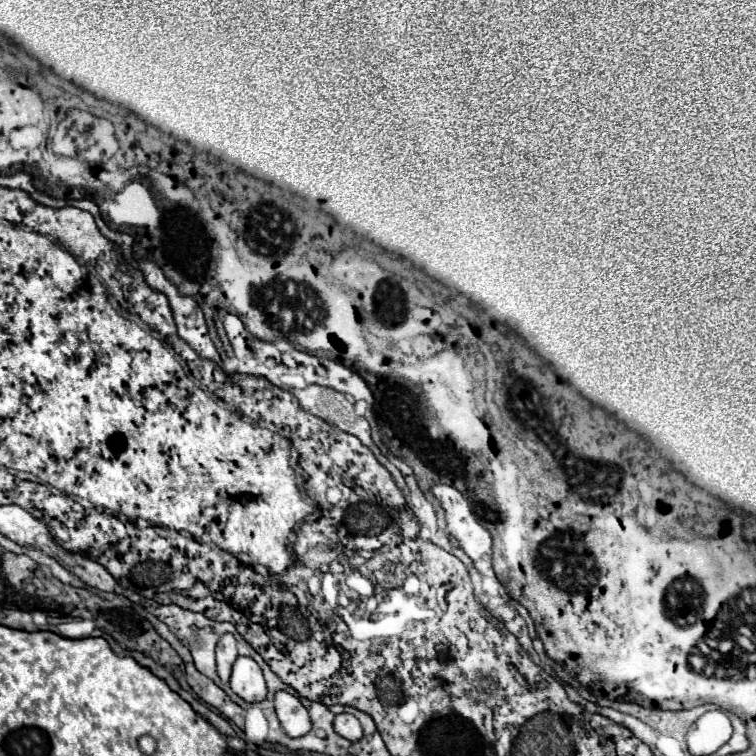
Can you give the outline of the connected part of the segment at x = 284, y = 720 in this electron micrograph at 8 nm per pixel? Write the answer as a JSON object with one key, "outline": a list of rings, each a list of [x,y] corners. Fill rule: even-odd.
{"outline":[[[287,691],[275,693],[275,713],[289,737],[303,737],[311,729],[307,709],[301,705],[299,697]]]}

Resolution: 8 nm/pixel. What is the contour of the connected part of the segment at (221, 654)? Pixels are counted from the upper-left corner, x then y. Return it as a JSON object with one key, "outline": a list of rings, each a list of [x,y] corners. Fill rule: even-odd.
{"outline":[[[225,633],[217,643],[217,675],[221,677],[223,683],[229,681],[231,667],[233,667],[235,659],[237,659],[235,637],[231,633]]]}

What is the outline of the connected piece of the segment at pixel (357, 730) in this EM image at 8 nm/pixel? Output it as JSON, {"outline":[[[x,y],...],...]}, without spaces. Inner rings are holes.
{"outline":[[[349,713],[337,715],[333,721],[333,727],[341,737],[345,737],[349,741],[359,741],[363,737],[363,729],[359,727],[359,721]]]}

